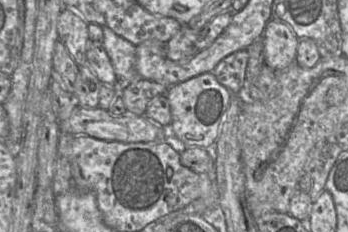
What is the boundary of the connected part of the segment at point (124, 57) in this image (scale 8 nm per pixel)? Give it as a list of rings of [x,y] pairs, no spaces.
[[[101,27],[104,33],[102,45],[114,67],[118,86],[128,85],[142,79],[135,69],[136,46],[117,35],[109,27]]]

